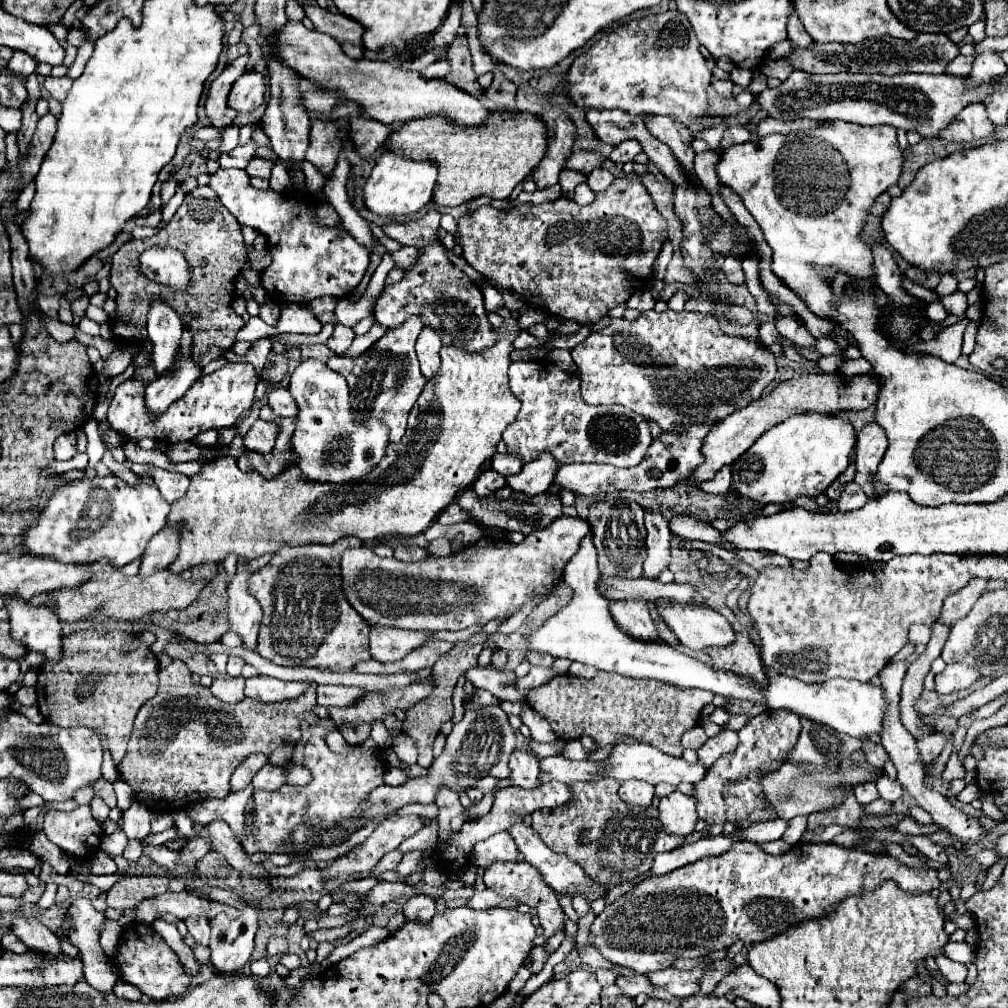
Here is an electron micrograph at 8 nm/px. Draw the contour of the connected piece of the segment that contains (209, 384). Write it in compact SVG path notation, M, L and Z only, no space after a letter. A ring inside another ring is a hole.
M228 362L224 368L208 374L208 376L202 376L200 382L196 382L188 390L188 394L184 394L182 398L172 402L170 408L162 416L150 418L146 412L144 384L140 380L130 378L114 390L106 418L118 434L126 436L126 440L132 440L132 442L140 442L142 438L160 440L166 444L186 442L186 440L194 440L204 430L212 430L212 428L218 430L218 428L236 424L236 420L242 416L242 412L248 410L254 402L256 382L258 382L258 376L256 376L252 364Z

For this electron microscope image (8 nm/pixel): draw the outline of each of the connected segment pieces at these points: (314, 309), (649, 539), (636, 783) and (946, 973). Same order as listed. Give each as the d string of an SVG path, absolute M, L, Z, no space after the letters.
M328 296L318 298L318 300L314 300L314 302L310 302L310 304L308 304L308 308L310 308L310 312L312 312L312 314L332 312L332 310L334 310L334 306L336 306L336 300L334 300L334 298L328 298Z
M646 510L646 560L644 560L644 576L658 578L658 574L670 564L670 540L672 532L668 528L668 520L660 510Z
M628 780L620 786L620 798L628 804L650 806L654 798L654 786L642 780Z
M938 956L936 958L936 964L938 964L938 970L940 974L948 980L948 982L964 982L966 980L966 966L960 964L960 962L954 962L946 956Z

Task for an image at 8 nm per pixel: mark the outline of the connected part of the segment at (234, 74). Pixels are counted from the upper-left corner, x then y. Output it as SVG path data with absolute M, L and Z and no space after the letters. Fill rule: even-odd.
M244 54L240 58L236 58L232 64L228 64L222 74L210 84L210 92L208 92L208 100L206 100L206 114L210 116L212 124L218 128L226 128L232 124L232 120L236 118L236 110L228 104L228 94L232 84L236 82L236 78L240 78L240 74L244 74L246 64L248 64L250 54Z

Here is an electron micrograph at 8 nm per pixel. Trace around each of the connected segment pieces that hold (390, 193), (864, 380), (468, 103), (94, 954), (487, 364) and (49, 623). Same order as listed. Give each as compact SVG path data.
M388 150L386 154L380 154L366 186L364 186L364 204L380 214L380 216L402 216L402 214L414 214L424 204L432 200L434 186L438 178L438 164L432 160L414 160L410 156L398 154Z
M800 374L798 378L780 382L772 392L764 394L762 398L758 398L756 402L748 404L742 410L736 410L734 414L726 416L722 422L718 422L708 438L704 440L704 464L700 464L696 468L696 474L692 474L692 478L688 480L688 484L700 484L704 480L714 478L714 474L724 466L724 464L732 464L736 458L740 458L766 430L770 430L772 426L784 422L786 418L790 418L796 412L844 412L844 410L862 410L868 408L872 404L876 404L876 396L880 392L882 384L880 378L872 376L872 374L860 374L860 376L852 376L850 380L844 378L842 374Z
M288 22L276 40L274 52L304 78L312 78L328 90L342 90L348 100L362 106L362 112L368 118L384 124L440 114L458 126L478 126L484 124L488 114L488 108L484 108L476 98L444 80L424 80L418 72L402 70L394 62L374 62L366 58L352 60L342 52L340 44L332 36L316 30L310 32L302 26L302 22Z
M76 900L64 918L70 924L68 938L80 950L86 982L100 992L112 992L116 974L112 974L106 954L100 946L100 932L106 920L104 914L94 910L90 900Z
M504 318L502 326L494 328L496 342L484 352L466 352L456 346L442 346L440 370L426 382L420 398L416 400L416 406L408 416L408 434L404 434L398 444L390 444L380 464L356 482L316 482L306 478L298 466L288 466L268 480L256 470L242 472L234 456L220 456L208 462L200 474L190 478L192 482L186 496L172 504L168 524L178 522L184 528L180 554L176 562L172 562L170 570L178 574L180 570L196 564L222 562L232 552L246 558L258 558L270 552L276 554L284 544L332 544L342 536L372 540L388 534L416 536L424 532L432 526L436 516L456 500L456 494L472 486L476 474L482 470L482 464L496 454L502 432L520 410L520 400L512 394L508 384L508 366L512 362L510 354L520 332L516 318Z
M6 596L4 606L10 614L10 626L12 626L14 640L22 642L28 650L46 652L48 660L58 660L62 656L62 624L50 606L32 606L30 600L24 600L20 596L16 598Z

